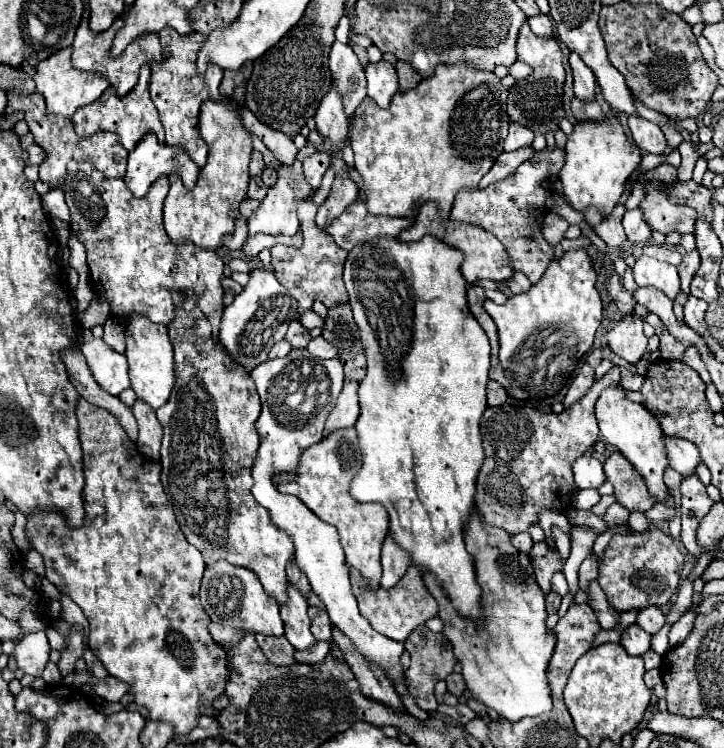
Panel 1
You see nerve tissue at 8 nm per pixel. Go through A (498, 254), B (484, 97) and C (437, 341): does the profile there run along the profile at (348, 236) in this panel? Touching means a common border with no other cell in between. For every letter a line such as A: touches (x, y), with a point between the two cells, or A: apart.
A: touches (408, 227)
B: touches (379, 214)
C: touches (373, 238)

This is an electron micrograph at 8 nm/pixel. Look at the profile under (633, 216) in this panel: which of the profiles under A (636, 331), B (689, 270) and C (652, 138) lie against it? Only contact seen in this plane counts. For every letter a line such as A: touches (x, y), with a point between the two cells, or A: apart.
A: apart
B: apart
C: apart

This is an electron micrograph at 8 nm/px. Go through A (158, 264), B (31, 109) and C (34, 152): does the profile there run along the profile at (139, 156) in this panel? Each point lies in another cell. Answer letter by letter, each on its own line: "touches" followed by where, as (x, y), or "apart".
A: touches (148, 189)
B: touches (125, 164)
C: apart

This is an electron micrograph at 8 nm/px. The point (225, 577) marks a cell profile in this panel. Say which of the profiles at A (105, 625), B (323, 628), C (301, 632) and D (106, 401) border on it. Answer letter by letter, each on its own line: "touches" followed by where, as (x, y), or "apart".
A: touches (198, 596)
B: apart
C: touches (282, 620)
D: apart

